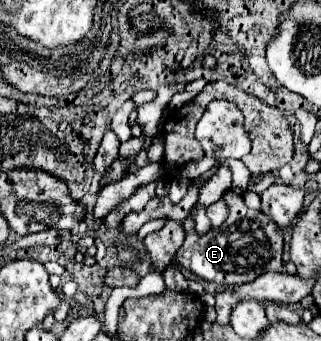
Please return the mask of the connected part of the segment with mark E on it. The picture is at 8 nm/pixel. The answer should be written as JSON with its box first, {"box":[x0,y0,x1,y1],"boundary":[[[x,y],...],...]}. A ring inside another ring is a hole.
{"box":[174,192,282,286],"boundary":[[[226,192],[224,202],[230,208],[228,218],[222,226],[208,230],[206,234],[198,234],[194,228],[194,220],[188,216],[182,226],[186,232],[186,240],[182,248],[176,252],[174,262],[182,268],[198,276],[200,280],[216,282],[220,286],[240,286],[252,282],[256,276],[264,272],[282,272],[282,234],[276,228],[274,220],[268,220],[258,210],[250,210],[242,196],[236,192]]]}

